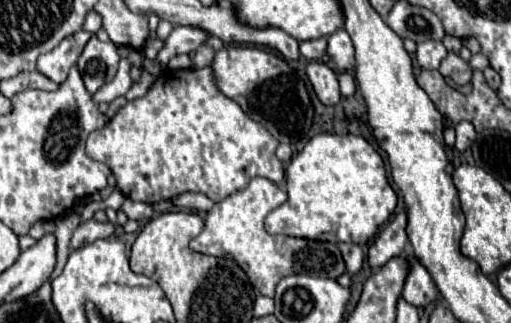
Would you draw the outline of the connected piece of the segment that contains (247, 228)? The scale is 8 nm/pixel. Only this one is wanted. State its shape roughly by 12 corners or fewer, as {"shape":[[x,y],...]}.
{"shape":[[252,179],[190,247],[234,259],[266,297],[280,279],[338,279],[338,245],[270,235],[286,191]]}

